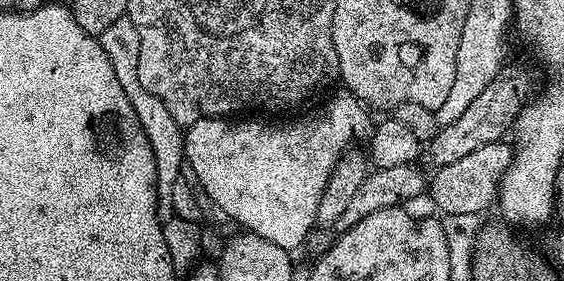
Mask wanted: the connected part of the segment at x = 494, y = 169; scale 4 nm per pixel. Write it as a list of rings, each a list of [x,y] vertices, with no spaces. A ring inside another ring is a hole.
[[[503,140],[484,144],[468,156],[447,166],[437,167],[428,182],[428,192],[436,200],[436,208],[443,215],[450,213],[474,213],[481,215],[489,206],[495,205],[498,190],[502,186],[504,172],[508,172],[510,161],[514,158],[511,143]]]

